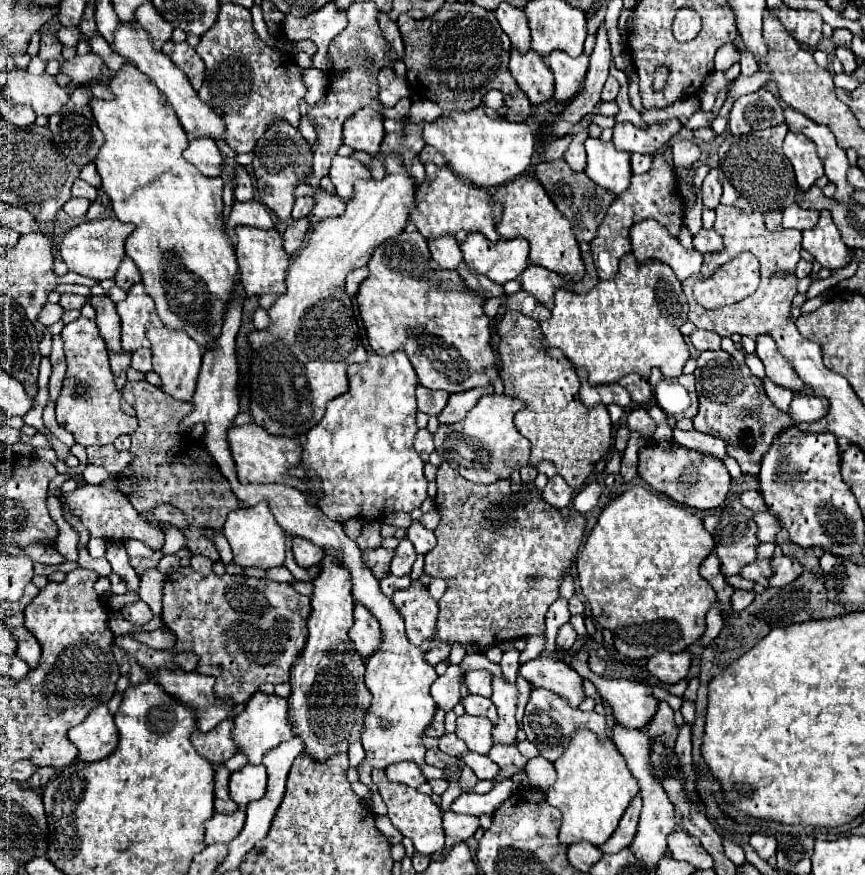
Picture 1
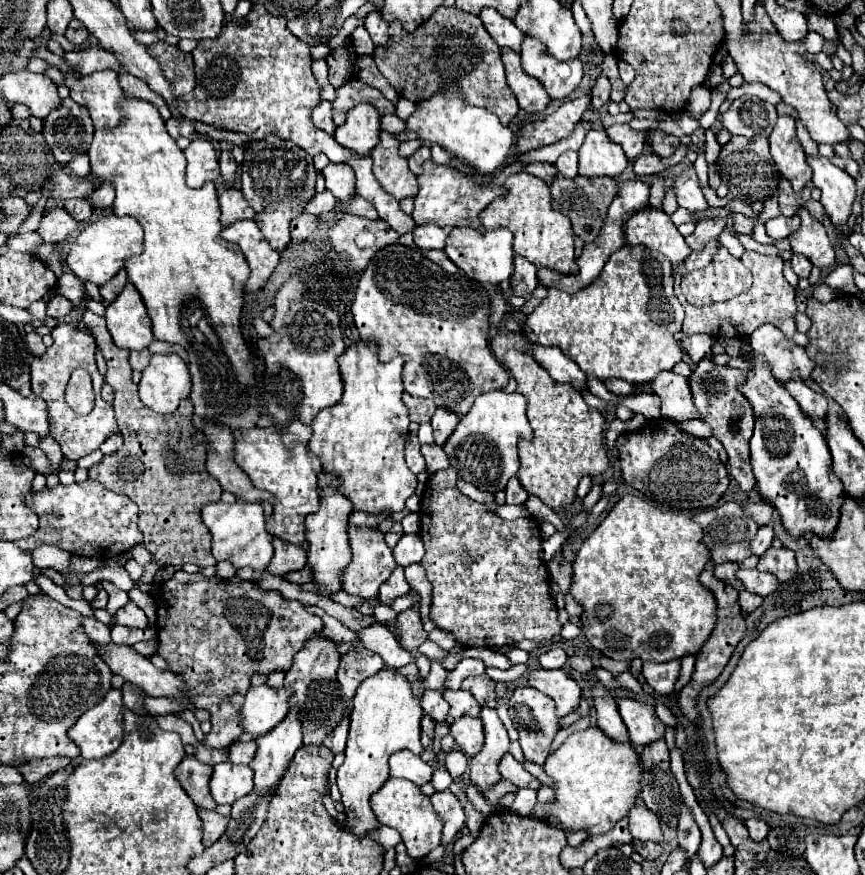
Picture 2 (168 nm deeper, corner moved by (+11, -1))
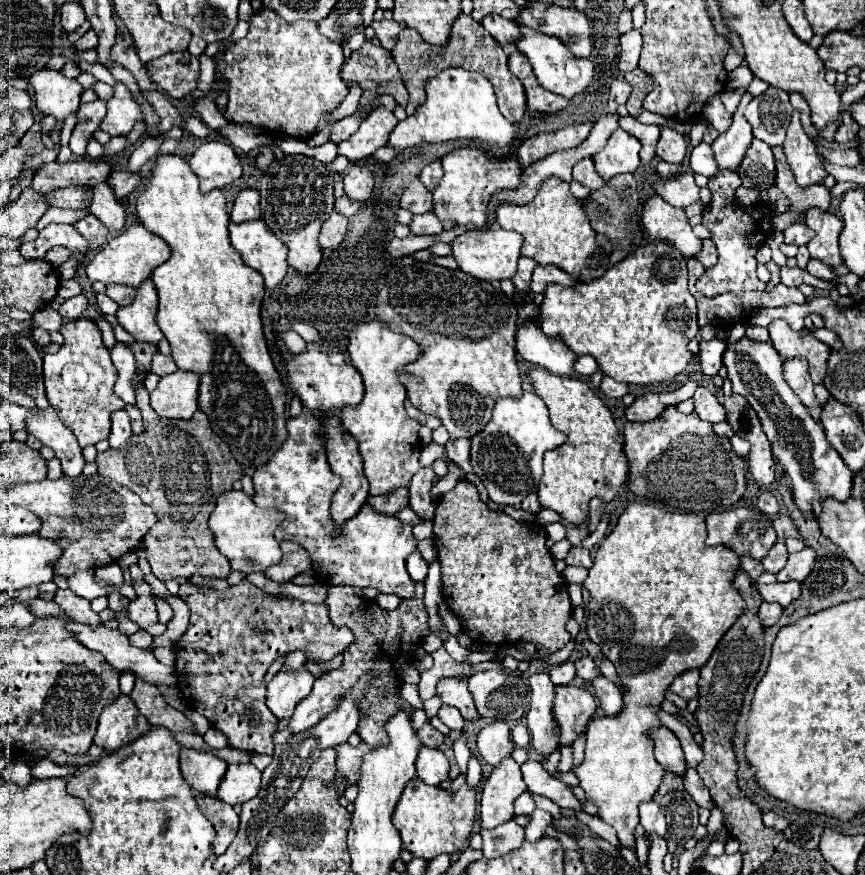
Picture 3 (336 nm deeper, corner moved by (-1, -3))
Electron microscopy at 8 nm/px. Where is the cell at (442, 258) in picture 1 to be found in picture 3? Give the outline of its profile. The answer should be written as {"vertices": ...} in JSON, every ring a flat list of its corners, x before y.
{"vertices":[[422,213,414,215,410,221,410,233,412,235,438,235,442,231,440,219,436,219,436,213]]}

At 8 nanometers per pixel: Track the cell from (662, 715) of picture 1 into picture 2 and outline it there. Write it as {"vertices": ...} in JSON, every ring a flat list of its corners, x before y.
{"vertices":[[664,739,652,741,654,745,640,749,644,763,642,773,642,801,658,815,658,819,670,827,676,827,680,817,680,793,678,781,670,773,668,747]]}

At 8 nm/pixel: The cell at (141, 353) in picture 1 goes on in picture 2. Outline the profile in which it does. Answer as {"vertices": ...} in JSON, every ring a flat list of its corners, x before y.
{"vertices":[[130,351,130,367,134,371,142,371,150,363,150,351]]}

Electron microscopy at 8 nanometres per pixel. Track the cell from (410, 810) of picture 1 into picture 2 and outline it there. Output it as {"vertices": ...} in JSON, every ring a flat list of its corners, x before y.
{"vertices":[[388,779,374,795,370,801,376,819,382,825,388,825,392,829,396,829,402,835,402,841,406,845,406,851,412,859,422,859,424,855,430,853,430,849,440,845,440,837,442,837,442,821,440,817,434,813,432,805,430,805,430,797,422,795,422,791,412,785,410,781,404,779]]}

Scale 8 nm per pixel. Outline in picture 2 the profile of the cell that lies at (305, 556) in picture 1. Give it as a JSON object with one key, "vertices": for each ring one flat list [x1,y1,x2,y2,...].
{"vertices":[[274,539,274,557,268,565,268,571,274,575,286,575,298,571,306,565,306,549,282,539]]}

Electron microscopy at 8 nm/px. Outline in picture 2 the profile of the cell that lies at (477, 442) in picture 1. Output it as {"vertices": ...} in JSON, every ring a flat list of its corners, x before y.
{"vertices":[[490,391,476,397,472,409,460,419,442,449,460,479,474,483,482,491,496,493,506,487,508,479,514,477,520,467,516,449,518,437,532,437,532,429,526,419,526,397,520,393]]}

